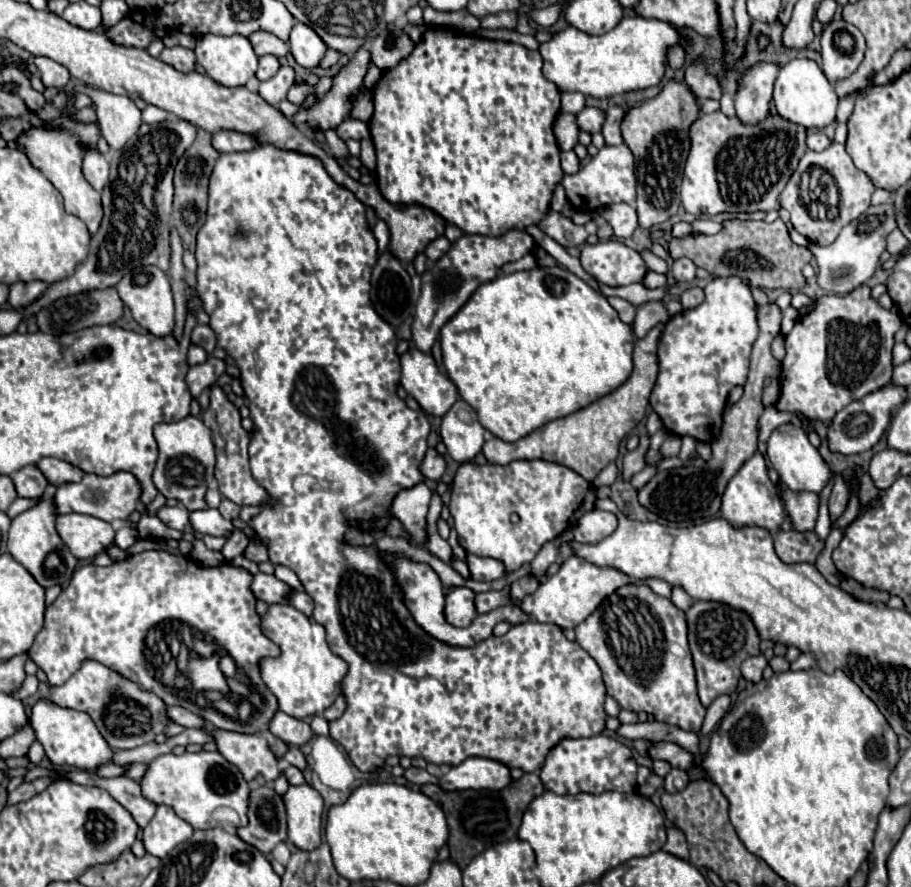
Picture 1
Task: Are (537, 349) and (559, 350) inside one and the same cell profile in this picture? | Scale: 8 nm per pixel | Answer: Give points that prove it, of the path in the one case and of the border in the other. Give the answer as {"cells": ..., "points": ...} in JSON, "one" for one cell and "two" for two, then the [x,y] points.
{"cells":"one","points":[[546,342]]}

